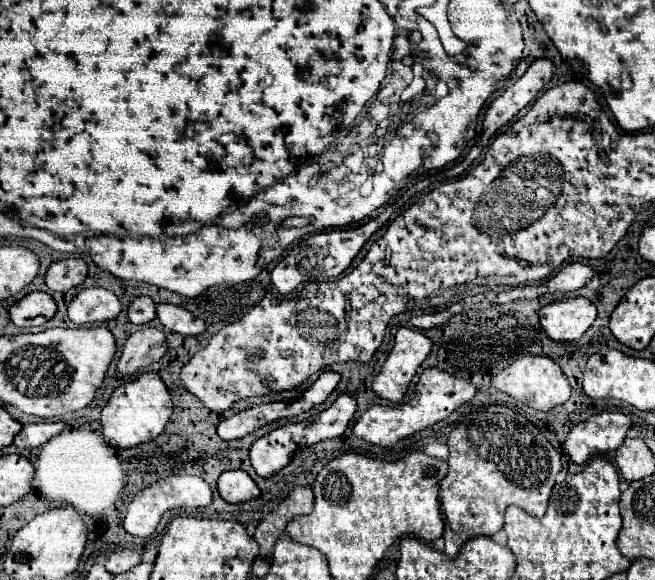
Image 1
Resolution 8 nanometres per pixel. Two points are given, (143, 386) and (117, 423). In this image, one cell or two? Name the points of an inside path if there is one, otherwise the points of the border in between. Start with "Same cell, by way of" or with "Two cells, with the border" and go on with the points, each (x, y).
Same cell, by way of (137, 410)

